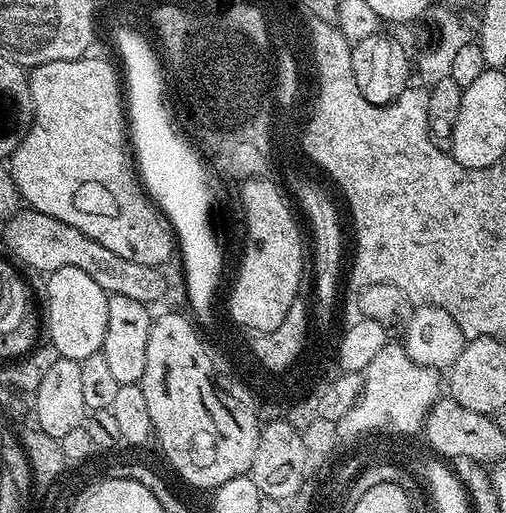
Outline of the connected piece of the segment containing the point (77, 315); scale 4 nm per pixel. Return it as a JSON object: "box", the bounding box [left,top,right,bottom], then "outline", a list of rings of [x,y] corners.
{"box":[44,267,108,361],"outline":[[[65,267],[49,276],[47,297],[44,300],[50,314],[50,343],[64,359],[81,361],[102,350],[104,333],[108,329],[108,296],[84,269]]]}

